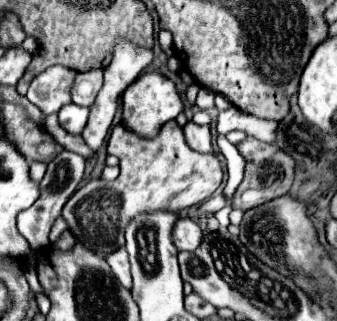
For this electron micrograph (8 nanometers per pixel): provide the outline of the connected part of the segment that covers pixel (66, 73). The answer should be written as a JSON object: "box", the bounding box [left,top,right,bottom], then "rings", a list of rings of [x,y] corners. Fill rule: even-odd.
{"box":[26,66,76,116],"rings":[[[52,66],[40,72],[30,88],[26,98],[38,106],[46,116],[58,112],[64,104],[70,102],[70,88],[76,72],[66,66]]]}

